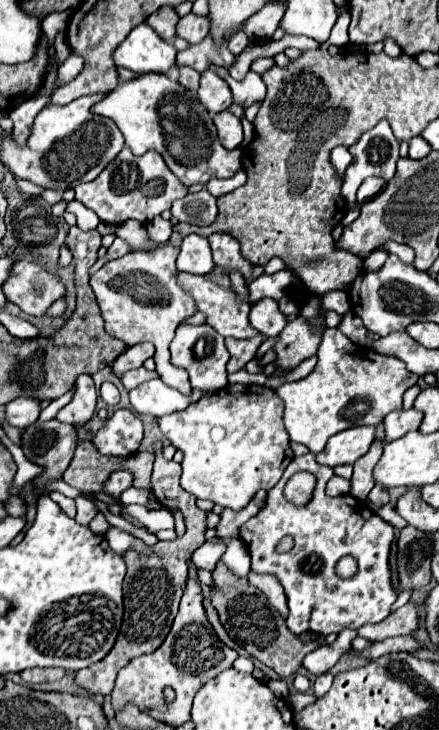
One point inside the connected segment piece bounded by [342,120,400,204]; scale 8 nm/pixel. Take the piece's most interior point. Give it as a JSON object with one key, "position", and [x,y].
{"position":[375,154]}

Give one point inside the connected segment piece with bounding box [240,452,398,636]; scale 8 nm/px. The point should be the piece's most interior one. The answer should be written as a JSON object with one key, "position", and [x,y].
{"position":[326,529]}

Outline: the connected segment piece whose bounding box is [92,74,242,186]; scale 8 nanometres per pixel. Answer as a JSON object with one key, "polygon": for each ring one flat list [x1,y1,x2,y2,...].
{"polygon":[[144,74,116,86,102,102,94,106,92,112,112,118,124,134,128,148,136,156,148,150,160,152,166,166,186,186,206,184,212,178,230,178,242,166,242,152,226,150,218,142,212,118,196,98,196,92,168,80,166,74]]}

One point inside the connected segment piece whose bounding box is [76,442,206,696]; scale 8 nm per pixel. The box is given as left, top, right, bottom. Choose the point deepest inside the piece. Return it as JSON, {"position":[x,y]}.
{"position":[153,586]}

